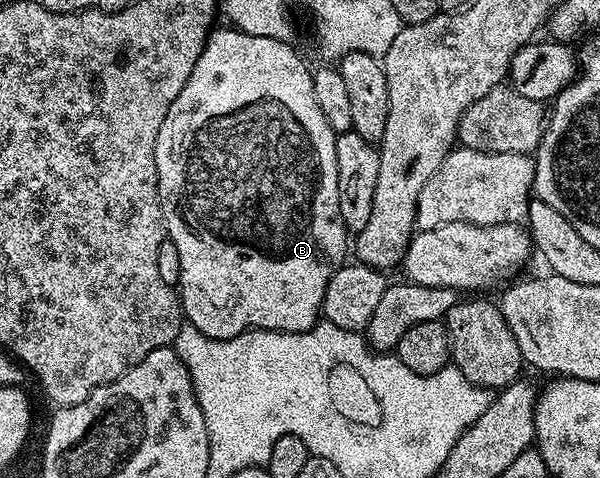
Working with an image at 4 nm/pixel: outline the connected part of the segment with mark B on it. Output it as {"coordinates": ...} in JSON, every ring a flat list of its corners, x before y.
{"coordinates":[[233,26,215,27,210,35,206,37,206,45,200,54,200,58,196,62,196,66,192,70,192,74,188,78,188,82,184,82,184,90,180,90,180,94,176,98,176,102,172,102,172,106,168,110,168,114,164,118,164,126,160,126,160,134,156,138,156,174,158,175,158,197,162,203,162,223,166,226,167,237,176,246,176,251,180,253,180,278,177,287,180,289,180,299,182,301,182,315,192,326,196,326,196,330,200,330,200,334,204,334,208,338,216,338,217,340,227,340,241,332,248,332,252,328,267,328,273,332,303,332,308,330,314,324,317,324,322,311,322,303,324,302,324,294,328,287,329,279,336,274,338,268,343,266,348,256,348,233,345,226,342,225,340,218,340,206,338,205,338,183,336,182,336,133,332,130,332,126,328,126,328,122,324,118,324,113,320,110,320,106,316,102,316,93,312,91,312,72,304,61,298,57,298,52,293,47,293,43,285,40,277,40,276,38,260,38,259,36,249,36,246,32,241,32,239,28]]}

